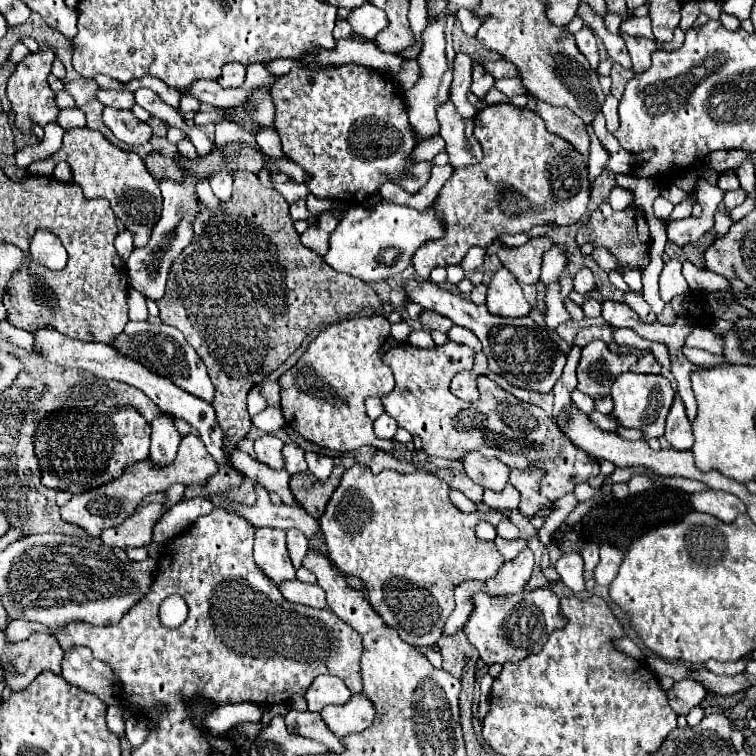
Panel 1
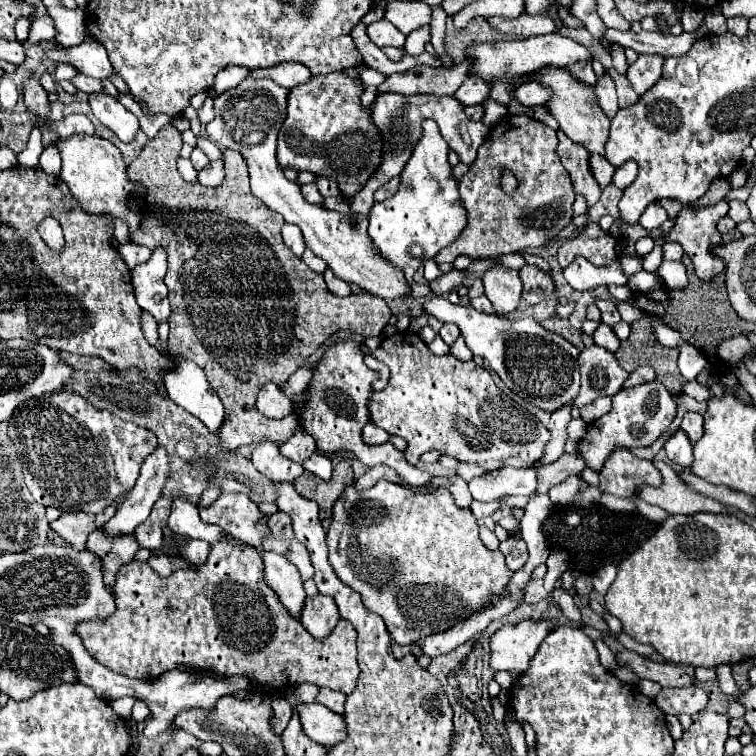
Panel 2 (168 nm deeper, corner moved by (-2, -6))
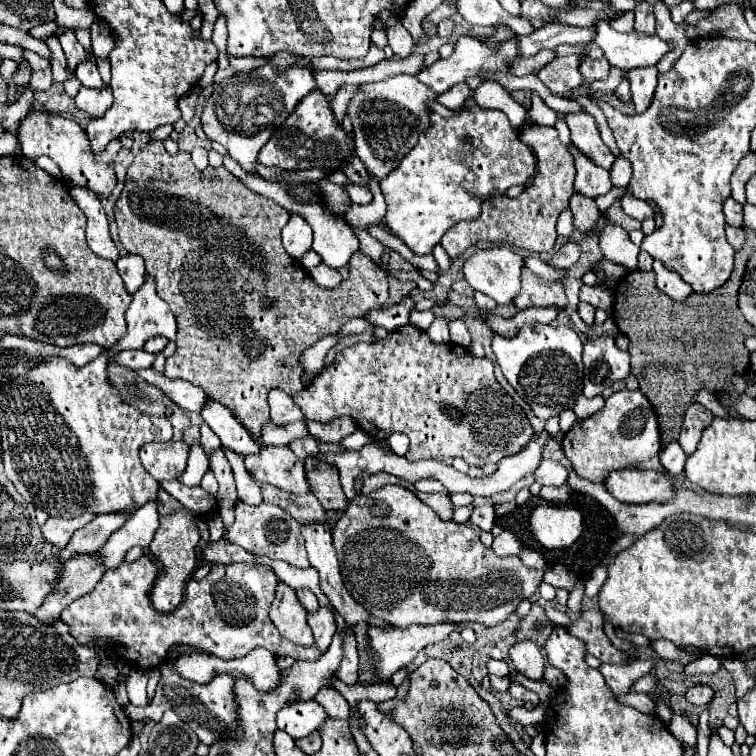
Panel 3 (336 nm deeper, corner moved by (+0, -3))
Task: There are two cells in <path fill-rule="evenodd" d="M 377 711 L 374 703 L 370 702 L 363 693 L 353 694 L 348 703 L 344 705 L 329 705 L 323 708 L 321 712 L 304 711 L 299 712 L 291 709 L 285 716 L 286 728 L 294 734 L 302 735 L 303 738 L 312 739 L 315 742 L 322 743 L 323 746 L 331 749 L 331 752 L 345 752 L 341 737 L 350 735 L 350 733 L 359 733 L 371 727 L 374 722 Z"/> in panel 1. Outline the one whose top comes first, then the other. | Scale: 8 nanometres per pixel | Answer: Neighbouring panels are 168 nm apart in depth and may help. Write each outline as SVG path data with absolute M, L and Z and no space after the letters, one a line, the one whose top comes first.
M363 693L353 694L344 705L329 705L321 711L323 722L337 737L359 733L371 727L377 711Z
M291 709L285 716L286 728L294 734L302 735L303 738L312 739L322 743L331 749L331 752L345 752L343 741L330 731L327 723L323 722L321 712L304 711L299 712Z

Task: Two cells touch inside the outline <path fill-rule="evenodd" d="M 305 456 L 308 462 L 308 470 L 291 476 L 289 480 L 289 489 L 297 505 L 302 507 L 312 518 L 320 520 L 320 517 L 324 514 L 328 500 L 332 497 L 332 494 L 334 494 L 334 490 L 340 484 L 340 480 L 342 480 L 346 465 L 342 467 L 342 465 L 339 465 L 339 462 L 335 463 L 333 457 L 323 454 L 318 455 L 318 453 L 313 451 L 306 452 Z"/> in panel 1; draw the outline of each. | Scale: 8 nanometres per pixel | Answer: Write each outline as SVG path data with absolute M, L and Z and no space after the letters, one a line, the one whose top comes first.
M313 451L306 452L305 456L311 475L314 475L318 481L326 482L328 476L332 474L333 467L335 467L335 459L328 455L318 455Z
M336 462L332 474L328 476L326 482L316 480L314 475L311 475L310 470L291 476L289 489L297 505L302 507L312 518L320 520L328 500L340 484L345 470L346 465L342 467L339 462Z

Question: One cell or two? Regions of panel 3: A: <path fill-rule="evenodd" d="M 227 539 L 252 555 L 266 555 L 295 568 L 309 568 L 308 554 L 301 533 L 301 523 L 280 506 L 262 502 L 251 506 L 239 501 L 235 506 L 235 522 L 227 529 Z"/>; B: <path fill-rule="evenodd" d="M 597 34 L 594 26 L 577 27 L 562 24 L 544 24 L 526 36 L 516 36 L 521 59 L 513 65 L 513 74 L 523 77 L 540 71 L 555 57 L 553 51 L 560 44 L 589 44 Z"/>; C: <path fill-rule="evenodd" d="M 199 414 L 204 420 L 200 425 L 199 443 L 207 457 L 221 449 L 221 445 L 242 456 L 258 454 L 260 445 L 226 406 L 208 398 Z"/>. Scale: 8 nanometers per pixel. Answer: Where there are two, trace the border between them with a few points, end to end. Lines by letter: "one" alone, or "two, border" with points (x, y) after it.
A: one
B: two, border (552, 50), (544, 48), (532, 56), (521, 57)
C: two, border (203, 422), (213, 433), (221, 444)

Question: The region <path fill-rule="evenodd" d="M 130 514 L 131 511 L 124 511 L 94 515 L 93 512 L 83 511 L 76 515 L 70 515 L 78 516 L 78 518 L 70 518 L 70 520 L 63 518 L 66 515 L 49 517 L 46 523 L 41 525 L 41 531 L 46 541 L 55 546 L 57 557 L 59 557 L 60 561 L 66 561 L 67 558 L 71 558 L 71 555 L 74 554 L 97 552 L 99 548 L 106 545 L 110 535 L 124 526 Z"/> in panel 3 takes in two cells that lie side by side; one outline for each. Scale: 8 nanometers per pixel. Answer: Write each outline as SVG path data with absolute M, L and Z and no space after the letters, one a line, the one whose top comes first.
M89 511L70 515L78 516L78 518L70 518L70 520L66 520L63 516L66 515L49 517L46 523L41 525L44 538L55 546L55 550L63 550L69 544L74 532L79 530L79 528L86 527L95 518L94 513Z
M124 511L95 515L94 520L86 527L74 532L69 544L63 550L56 550L57 557L60 561L66 561L74 554L97 552L106 545L110 535L124 526L130 514L131 511Z

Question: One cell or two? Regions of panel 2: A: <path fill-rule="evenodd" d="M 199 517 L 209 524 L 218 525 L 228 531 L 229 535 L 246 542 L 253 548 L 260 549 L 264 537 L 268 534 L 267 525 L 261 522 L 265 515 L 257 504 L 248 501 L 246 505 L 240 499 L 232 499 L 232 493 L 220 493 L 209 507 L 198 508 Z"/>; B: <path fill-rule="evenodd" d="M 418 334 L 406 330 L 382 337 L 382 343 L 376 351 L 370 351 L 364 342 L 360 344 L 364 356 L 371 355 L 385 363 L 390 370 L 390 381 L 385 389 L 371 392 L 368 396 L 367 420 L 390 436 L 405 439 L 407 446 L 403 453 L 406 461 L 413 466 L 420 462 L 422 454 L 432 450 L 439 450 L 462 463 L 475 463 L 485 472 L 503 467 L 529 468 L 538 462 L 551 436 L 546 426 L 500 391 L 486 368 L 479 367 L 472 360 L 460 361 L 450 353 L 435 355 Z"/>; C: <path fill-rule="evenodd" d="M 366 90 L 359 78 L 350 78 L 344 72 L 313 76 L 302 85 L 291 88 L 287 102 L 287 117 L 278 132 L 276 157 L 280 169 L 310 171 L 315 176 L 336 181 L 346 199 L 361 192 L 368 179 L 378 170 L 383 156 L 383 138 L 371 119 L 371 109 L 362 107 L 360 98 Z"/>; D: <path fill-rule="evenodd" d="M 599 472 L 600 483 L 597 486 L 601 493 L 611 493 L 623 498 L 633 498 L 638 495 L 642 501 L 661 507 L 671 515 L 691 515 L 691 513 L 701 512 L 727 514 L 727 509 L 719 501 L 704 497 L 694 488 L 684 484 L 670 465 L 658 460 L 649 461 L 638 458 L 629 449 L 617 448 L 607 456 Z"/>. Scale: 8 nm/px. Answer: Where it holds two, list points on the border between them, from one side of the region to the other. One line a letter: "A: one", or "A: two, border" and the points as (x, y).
A: one
B: one
C: one
D: two, border (652, 461), (661, 475), (661, 483), (655, 486), (645, 485), (638, 494)

